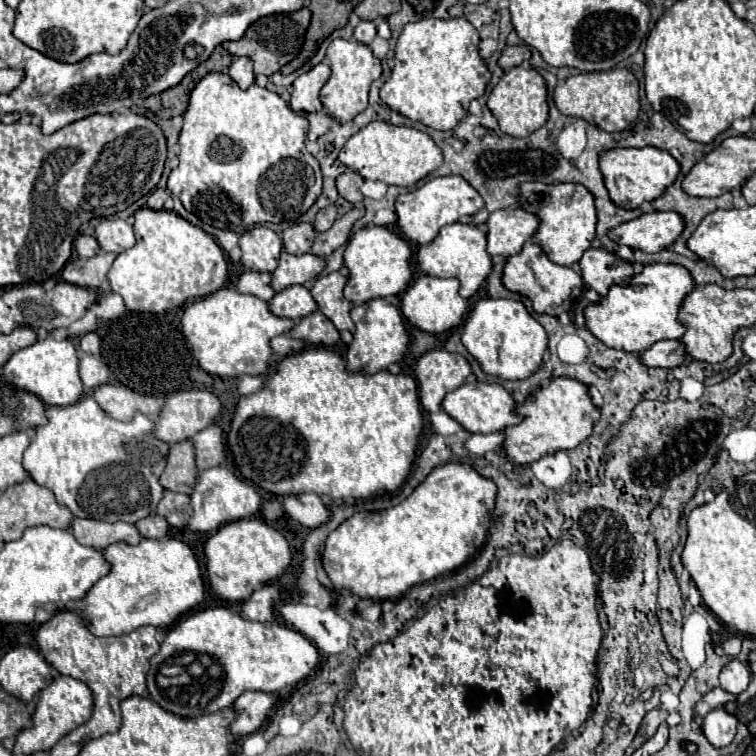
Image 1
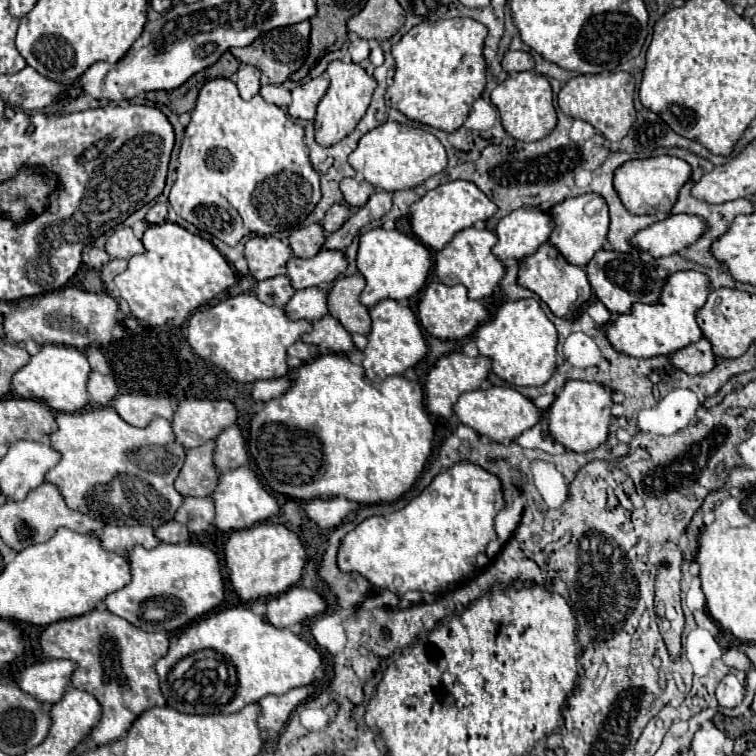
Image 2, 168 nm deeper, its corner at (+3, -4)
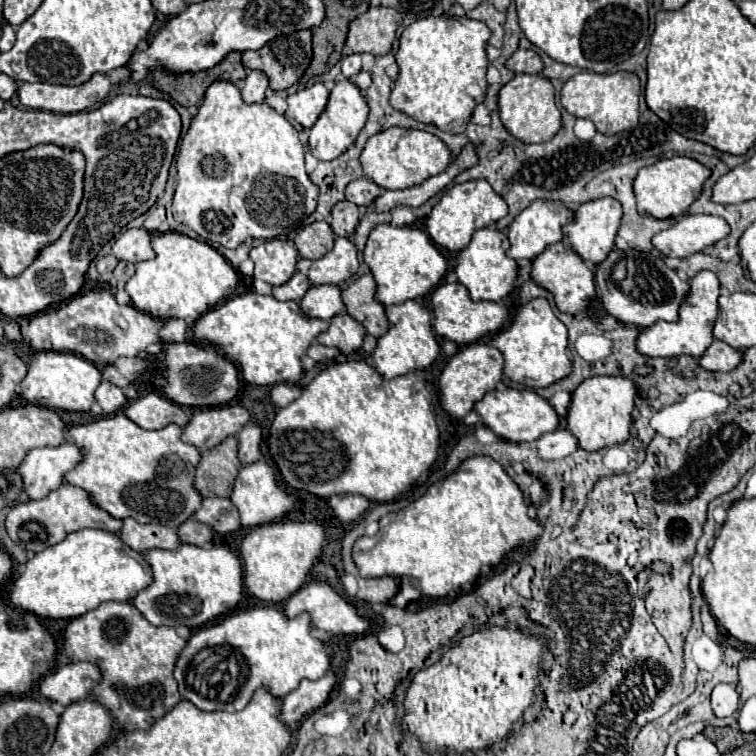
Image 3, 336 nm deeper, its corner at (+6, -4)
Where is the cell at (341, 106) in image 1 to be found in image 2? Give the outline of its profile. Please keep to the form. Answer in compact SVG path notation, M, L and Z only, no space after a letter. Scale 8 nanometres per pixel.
M335 60L329 64L327 74L331 78L331 84L329 84L327 94L319 102L317 116L315 116L315 142L319 146L335 146L347 134L351 134L355 130L357 122L365 116L367 106L373 96L373 90L377 86L373 76L369 76L359 64L353 64L353 62Z

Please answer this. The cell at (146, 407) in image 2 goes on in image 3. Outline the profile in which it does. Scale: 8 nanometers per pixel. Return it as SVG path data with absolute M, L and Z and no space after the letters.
M150 392L128 402L124 406L124 414L144 430L160 430L170 422L184 426L190 420L188 410L174 404L166 396L158 396L156 392Z

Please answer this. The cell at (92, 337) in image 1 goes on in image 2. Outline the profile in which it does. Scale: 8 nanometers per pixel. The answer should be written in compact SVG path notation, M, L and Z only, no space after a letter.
M89 348L89 350L87 350L87 358L89 358L89 364L91 364L93 370L97 370L97 372L101 372L101 374L111 374L111 368L109 368L105 356L101 354L101 350Z

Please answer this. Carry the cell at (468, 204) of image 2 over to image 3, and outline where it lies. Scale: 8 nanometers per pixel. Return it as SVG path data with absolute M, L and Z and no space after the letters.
M470 180L464 184L452 184L450 188L446 188L438 204L434 204L432 212L426 216L424 226L428 236L434 240L434 244L438 244L444 250L458 252L470 242L470 236L474 234L474 230L484 228L504 218L506 214L508 214L506 202L498 194L494 194L492 186L486 180Z

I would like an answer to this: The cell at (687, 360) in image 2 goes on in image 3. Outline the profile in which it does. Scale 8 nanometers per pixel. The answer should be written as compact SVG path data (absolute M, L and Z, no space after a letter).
M714 340L710 348L706 348L706 352L698 358L698 364L710 372L726 372L732 370L740 362L740 358L742 358L740 350L734 350L726 342Z

